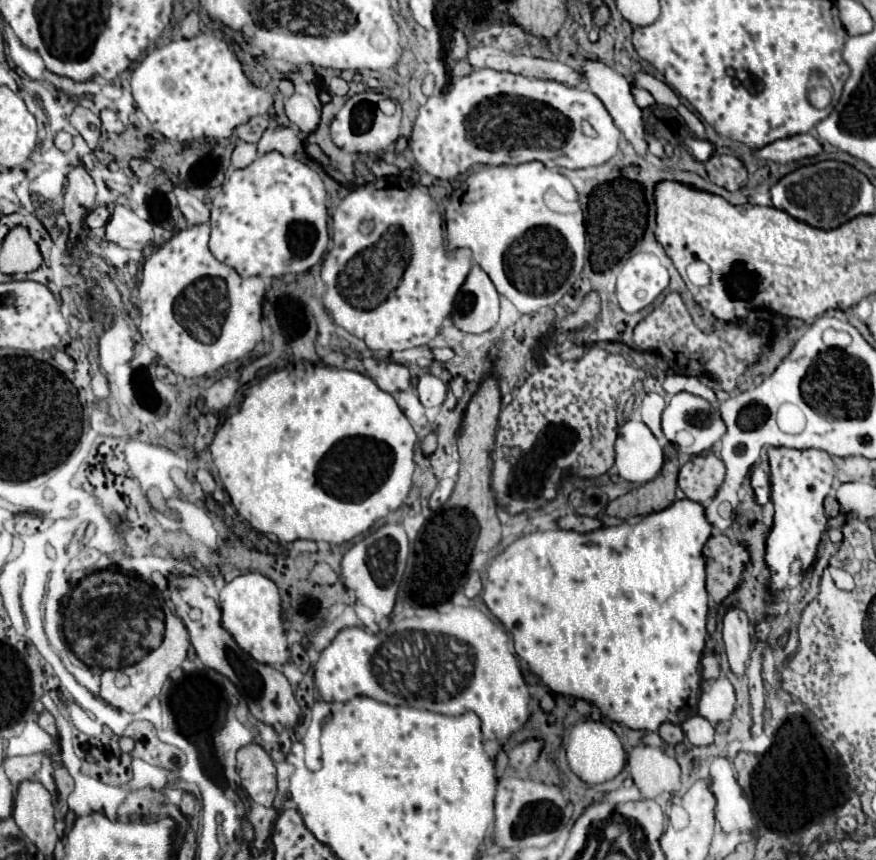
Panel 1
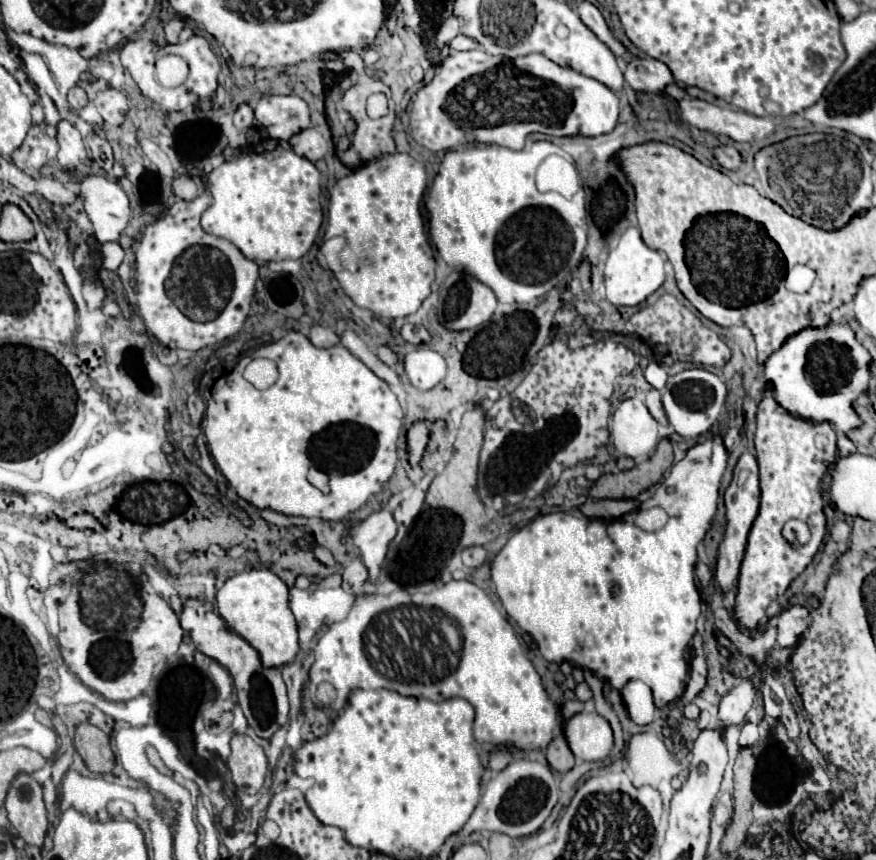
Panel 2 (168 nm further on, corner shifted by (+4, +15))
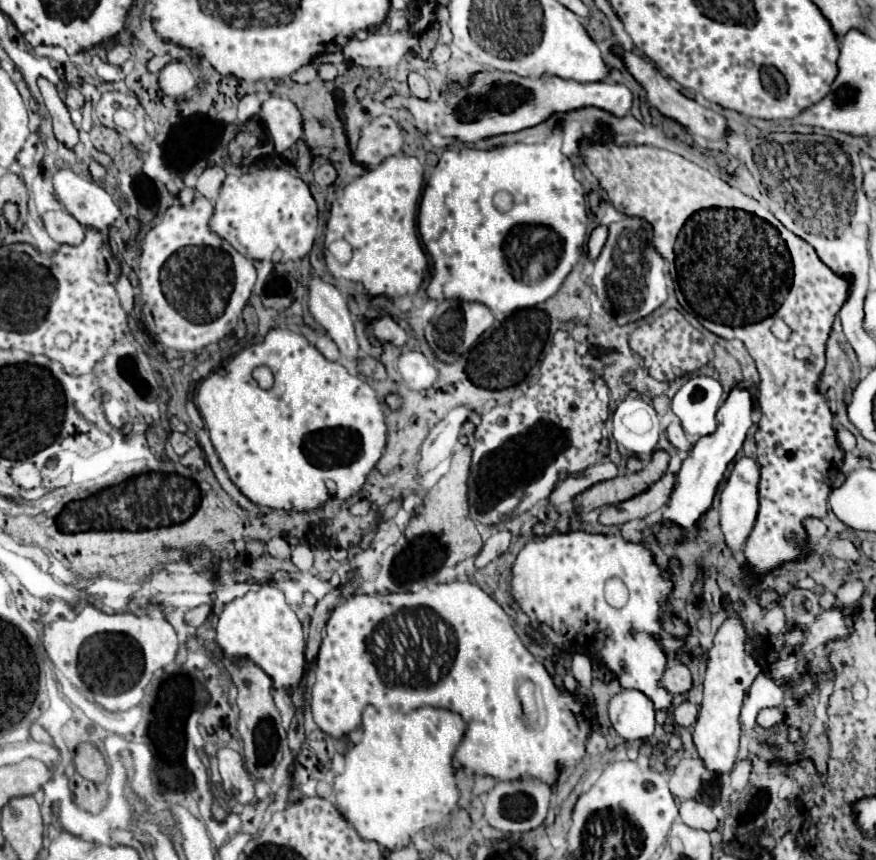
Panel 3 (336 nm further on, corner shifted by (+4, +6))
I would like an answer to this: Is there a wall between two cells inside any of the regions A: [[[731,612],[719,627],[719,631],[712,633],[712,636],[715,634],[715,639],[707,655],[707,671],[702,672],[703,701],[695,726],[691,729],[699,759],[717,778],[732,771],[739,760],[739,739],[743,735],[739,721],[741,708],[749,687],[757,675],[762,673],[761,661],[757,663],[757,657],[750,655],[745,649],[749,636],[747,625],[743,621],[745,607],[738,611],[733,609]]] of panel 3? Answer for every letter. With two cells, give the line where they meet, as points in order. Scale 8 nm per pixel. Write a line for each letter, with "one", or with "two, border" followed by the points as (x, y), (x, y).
A: one

